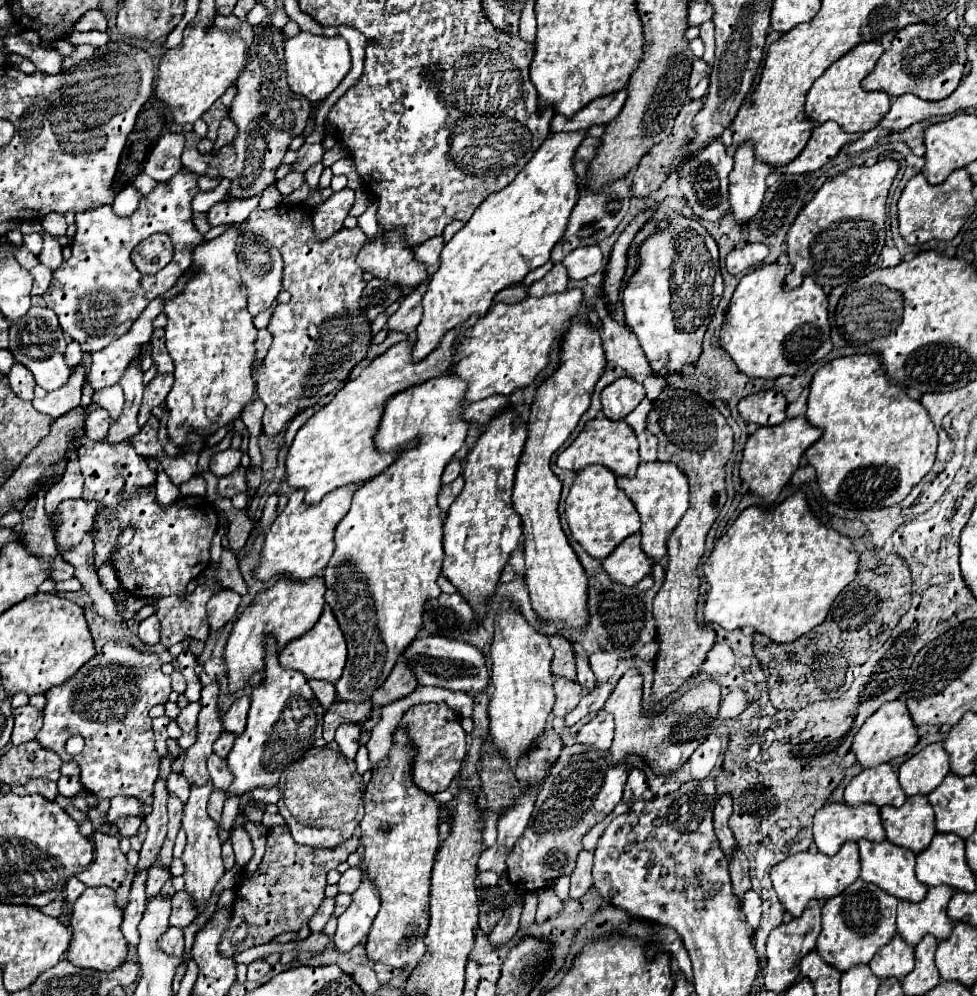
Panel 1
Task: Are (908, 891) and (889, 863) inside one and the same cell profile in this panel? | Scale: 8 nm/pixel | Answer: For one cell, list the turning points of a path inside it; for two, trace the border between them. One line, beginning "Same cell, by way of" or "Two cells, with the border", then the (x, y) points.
Same cell, by way of (898, 876)

